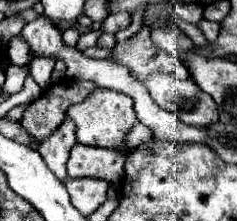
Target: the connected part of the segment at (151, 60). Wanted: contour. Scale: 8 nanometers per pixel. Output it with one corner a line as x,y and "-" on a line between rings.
142,26
136,36
132,36
126,42
118,42
114,46
112,60
118,64
128,66
136,78
142,82
152,72
176,72
186,70
184,64
180,64
178,58
168,56
166,52
158,50
150,40
150,28

